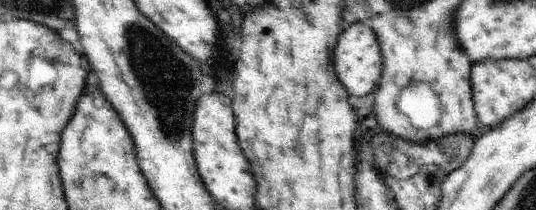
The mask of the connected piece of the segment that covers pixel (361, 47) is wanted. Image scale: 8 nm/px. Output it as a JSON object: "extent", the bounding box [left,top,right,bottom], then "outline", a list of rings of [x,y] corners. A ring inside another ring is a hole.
{"extent":[334,22,383,97],"outline":[[[363,22],[350,25],[338,37],[336,51],[334,51],[334,65],[336,65],[338,79],[348,89],[350,95],[362,97],[362,95],[368,95],[370,91],[374,93],[380,83],[381,73],[383,72],[381,43],[378,41],[376,32]]]}

